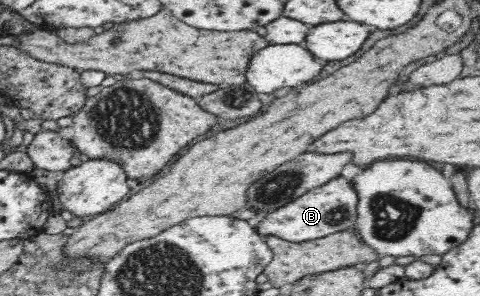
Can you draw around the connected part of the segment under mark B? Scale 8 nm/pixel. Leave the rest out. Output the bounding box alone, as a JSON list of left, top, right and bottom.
[255,177,357,242]

